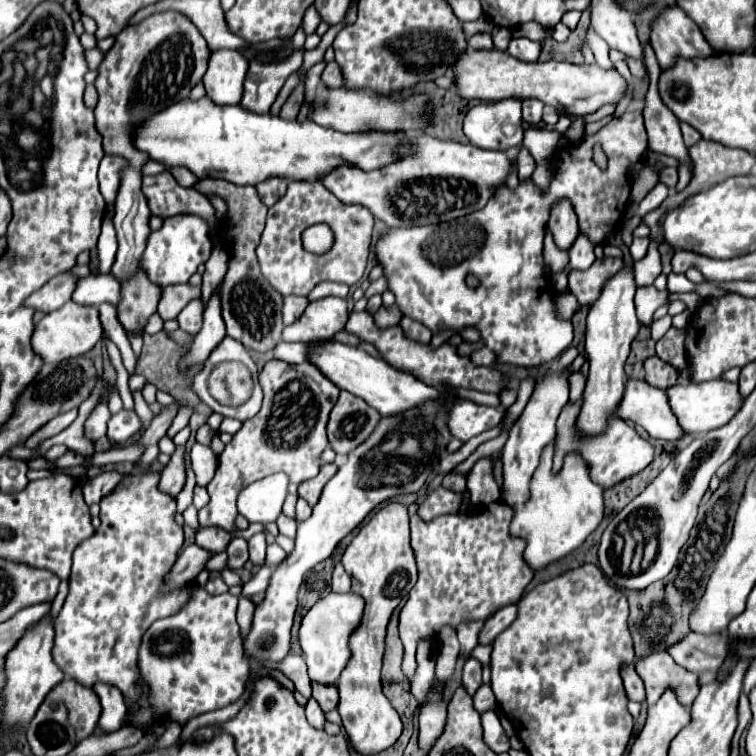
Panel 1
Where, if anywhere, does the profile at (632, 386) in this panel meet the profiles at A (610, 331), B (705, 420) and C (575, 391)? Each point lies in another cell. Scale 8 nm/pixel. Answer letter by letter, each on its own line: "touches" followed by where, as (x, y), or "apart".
A: touches (620, 397)
B: touches (672, 412)
C: apart

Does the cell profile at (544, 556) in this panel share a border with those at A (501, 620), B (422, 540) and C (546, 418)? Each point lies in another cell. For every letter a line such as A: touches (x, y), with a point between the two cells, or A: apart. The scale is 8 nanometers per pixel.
A: apart
B: touches (523, 539)
C: touches (532, 477)

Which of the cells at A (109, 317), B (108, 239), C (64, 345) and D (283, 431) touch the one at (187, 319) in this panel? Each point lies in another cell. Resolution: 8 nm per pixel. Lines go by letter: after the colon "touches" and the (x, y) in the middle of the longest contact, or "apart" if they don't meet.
A: apart
B: apart
C: apart
D: apart

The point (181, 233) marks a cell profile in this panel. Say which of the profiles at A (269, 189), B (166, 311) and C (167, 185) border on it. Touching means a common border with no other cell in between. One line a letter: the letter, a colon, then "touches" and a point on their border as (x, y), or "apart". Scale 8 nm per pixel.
A: apart
B: touches (175, 283)
C: touches (191, 214)

